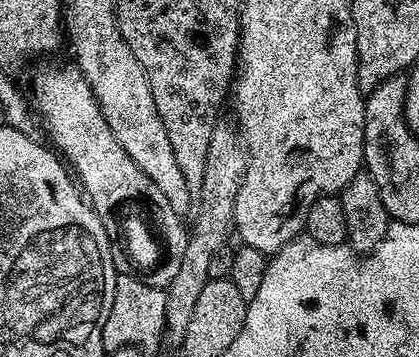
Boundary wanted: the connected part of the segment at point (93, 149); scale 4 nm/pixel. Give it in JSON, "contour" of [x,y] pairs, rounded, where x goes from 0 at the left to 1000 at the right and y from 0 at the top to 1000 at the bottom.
{"contour":[[[186,190],[167,193],[112,196],[86,224],[84,275],[79,263],[81,305],[98,328],[100,345],[105,336],[112,347],[112,364],[124,387],[119,395],[138,429],[158,445],[174,476],[179,471],[177,485],[184,499],[189,485],[186,507],[193,521],[198,507],[196,529],[229,599],[255,599],[255,588],[265,588],[265,566],[284,566],[284,555],[313,555],[313,543],[332,543],[332,555],[341,555],[341,566],[351,566],[351,577],[370,588],[370,622],[379,622],[379,633],[389,633],[389,655],[399,655],[399,689],[408,689],[408,723],[389,734],[389,756],[370,768],[360,798],[394,807],[432,751],[432,717],[442,717],[449,636],[442,622],[437,633],[439,613],[413,594],[413,571],[394,560],[384,527],[375,527],[375,515],[365,515],[365,504],[356,504],[356,493],[346,493],[346,482],[327,471],[308,426],[298,426],[298,415],[279,403],[279,381],[270,381],[251,325],[241,325],[241,303],[203,213]]]}

